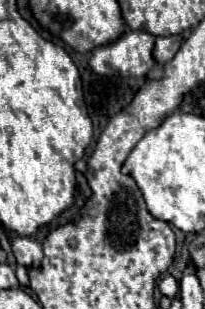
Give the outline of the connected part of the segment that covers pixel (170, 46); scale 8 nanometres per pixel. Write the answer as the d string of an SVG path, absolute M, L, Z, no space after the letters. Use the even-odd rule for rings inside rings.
M171 35L171 37L157 37L155 39L155 47L153 47L153 57L159 65L165 65L167 61L171 61L175 57L175 53L179 51L183 39L181 35Z

